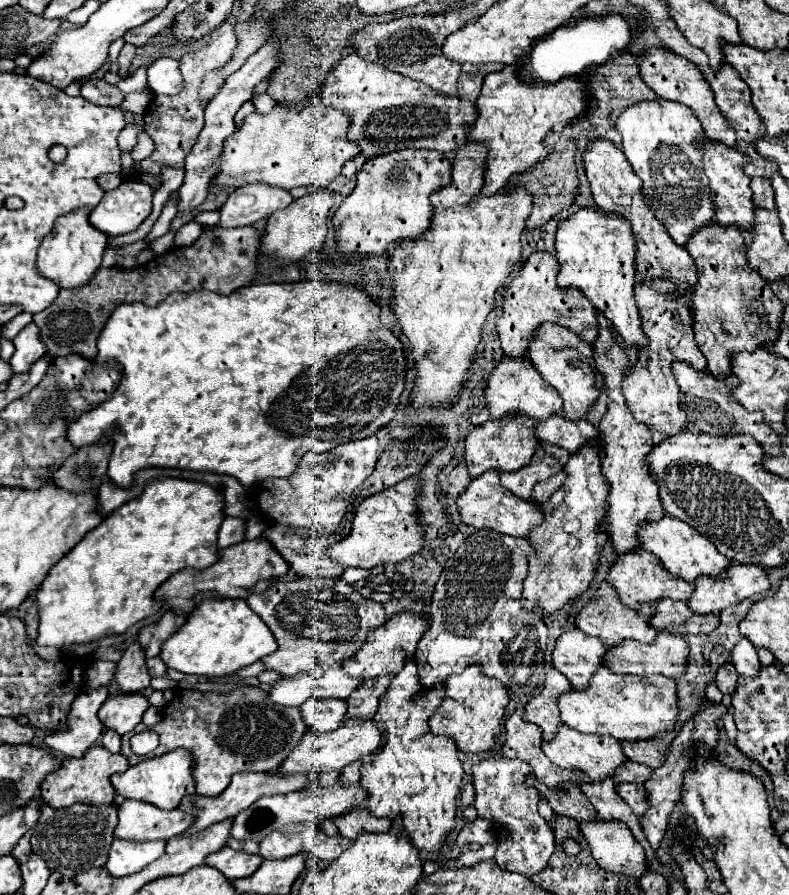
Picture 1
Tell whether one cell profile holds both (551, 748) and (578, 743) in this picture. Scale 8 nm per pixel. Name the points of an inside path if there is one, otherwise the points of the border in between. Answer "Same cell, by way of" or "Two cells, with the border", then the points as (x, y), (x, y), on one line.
Same cell, by way of (574, 737)

